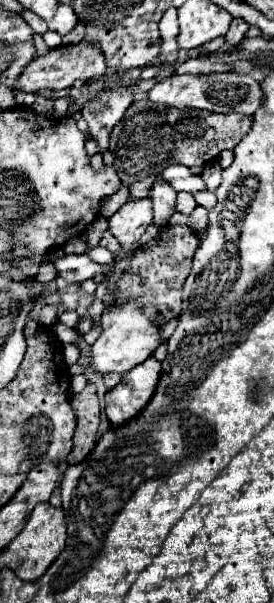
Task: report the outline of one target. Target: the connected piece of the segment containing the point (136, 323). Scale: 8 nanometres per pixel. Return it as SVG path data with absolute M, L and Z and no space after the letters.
M123 304L123 306L109 306L103 310L101 316L101 334L99 338L87 348L89 352L89 368L107 374L107 372L117 372L125 374L137 364L141 364L147 356L153 354L153 350L161 344L163 340L157 334L157 326L151 324L141 312L137 304Z

